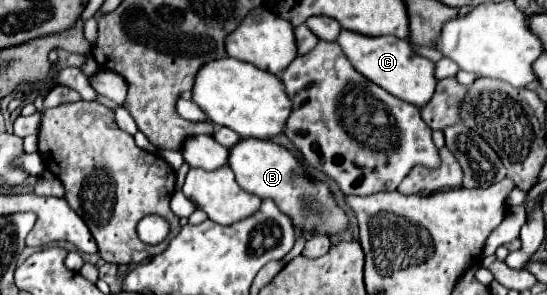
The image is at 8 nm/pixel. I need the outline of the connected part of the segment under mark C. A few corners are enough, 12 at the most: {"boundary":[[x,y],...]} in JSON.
{"boundary":[[341,30],[355,70],[417,108],[437,86],[435,62],[407,40]]}

